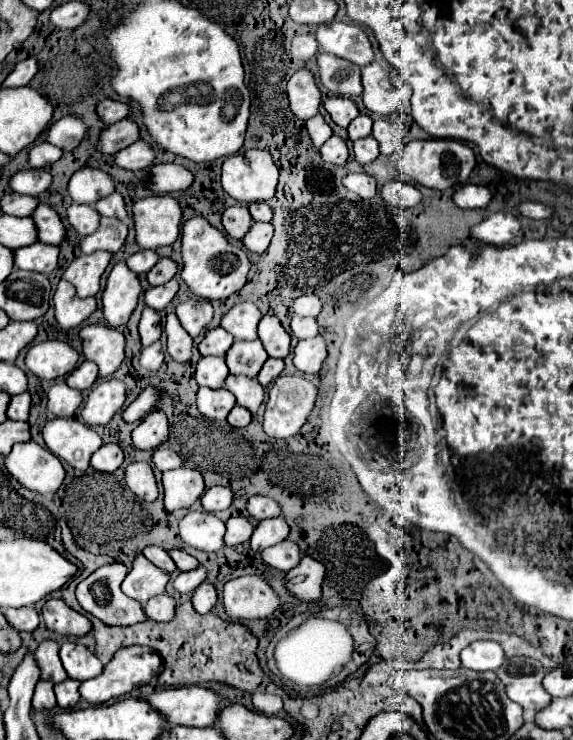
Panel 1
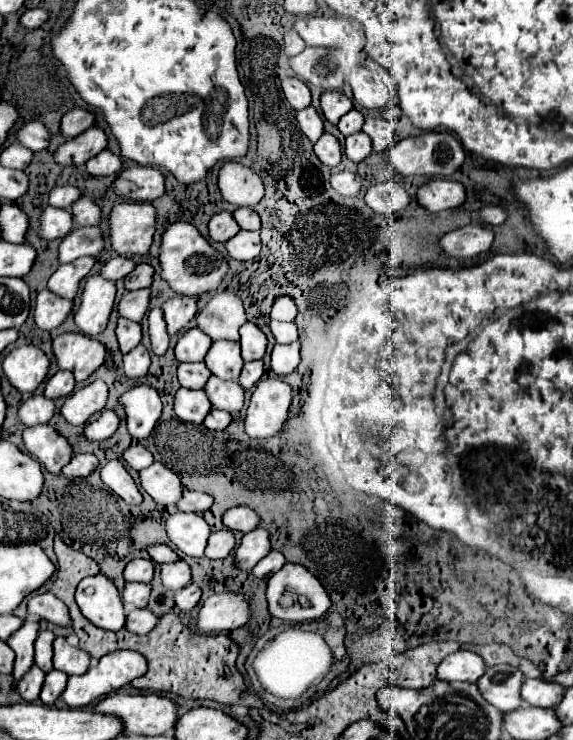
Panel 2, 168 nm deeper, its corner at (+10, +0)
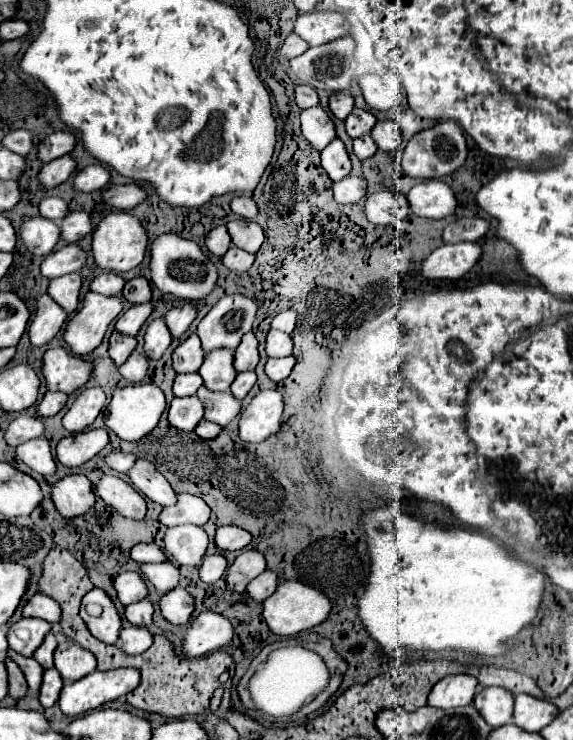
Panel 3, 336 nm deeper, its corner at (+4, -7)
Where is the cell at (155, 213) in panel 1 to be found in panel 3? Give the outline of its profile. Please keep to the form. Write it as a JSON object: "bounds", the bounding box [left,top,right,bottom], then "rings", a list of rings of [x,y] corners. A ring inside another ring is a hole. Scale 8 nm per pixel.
{"bounds":[92,211,148,273],"rings":[[[116,211],[106,215],[92,233],[92,253],[98,267],[114,271],[114,273],[124,273],[140,265],[146,255],[146,247],[148,247],[148,233],[144,225],[140,223],[138,217],[126,211]]]}

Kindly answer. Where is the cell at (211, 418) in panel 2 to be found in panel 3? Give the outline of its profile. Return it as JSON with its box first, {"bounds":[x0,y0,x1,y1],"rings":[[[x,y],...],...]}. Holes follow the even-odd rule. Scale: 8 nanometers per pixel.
{"bounds":[194,421,222,439],"rings":[[[200,421],[200,425],[196,425],[194,431],[196,431],[196,435],[202,437],[202,439],[216,439],[216,437],[220,435],[222,427],[216,425],[216,423],[210,423],[210,421]]]}

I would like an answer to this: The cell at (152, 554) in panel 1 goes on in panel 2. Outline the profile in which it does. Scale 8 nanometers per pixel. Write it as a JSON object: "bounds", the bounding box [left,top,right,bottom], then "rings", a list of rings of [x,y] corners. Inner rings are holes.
{"bounds":[124,558,154,584],"rings":[[[134,558],[124,568],[124,580],[126,582],[150,584],[152,574],[154,574],[154,566],[152,566],[150,560],[144,560],[144,558]]]}

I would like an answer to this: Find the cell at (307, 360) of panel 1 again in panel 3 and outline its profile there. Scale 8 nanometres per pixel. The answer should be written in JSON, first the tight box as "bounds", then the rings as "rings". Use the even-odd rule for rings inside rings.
{"bounds":[266,355,296,383],"rings":[[[294,355],[282,357],[282,359],[268,359],[268,363],[266,363],[266,373],[268,373],[268,377],[270,377],[272,381],[280,383],[280,381],[284,381],[284,379],[292,373],[294,365],[296,365],[296,357],[294,357]]]}

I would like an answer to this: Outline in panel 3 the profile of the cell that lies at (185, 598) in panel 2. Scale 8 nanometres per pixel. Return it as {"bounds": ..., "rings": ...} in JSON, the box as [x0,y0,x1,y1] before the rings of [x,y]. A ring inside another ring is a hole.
{"bounds":[160,587,194,625],"rings":[[[176,587],[162,597],[160,611],[170,623],[186,625],[194,613],[194,597],[186,589]]]}

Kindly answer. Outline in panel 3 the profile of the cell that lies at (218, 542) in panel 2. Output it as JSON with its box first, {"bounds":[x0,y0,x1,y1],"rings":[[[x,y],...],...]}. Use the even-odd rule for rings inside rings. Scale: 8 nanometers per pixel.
{"bounds":[200,553,228,585],"rings":[[[214,553],[214,555],[206,555],[202,565],[200,565],[200,579],[208,585],[216,583],[224,571],[228,567],[228,561],[226,561],[226,555],[224,553]]]}

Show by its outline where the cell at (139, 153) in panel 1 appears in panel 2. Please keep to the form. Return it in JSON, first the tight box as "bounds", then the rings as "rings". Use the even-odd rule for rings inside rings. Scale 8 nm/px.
{"bounds":[86,150,122,176],"rings":[[[104,150],[86,162],[86,172],[90,176],[112,176],[122,170],[122,162],[110,150]]]}

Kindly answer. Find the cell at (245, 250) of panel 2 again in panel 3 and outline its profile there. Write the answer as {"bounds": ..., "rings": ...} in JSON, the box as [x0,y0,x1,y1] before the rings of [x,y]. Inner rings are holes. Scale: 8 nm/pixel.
{"bounds":[222,247,256,273],"rings":[[[230,247],[228,253],[222,257],[222,263],[224,263],[228,269],[232,269],[232,271],[242,273],[242,271],[248,271],[248,269],[252,267],[254,259],[256,259],[256,255],[248,253],[248,251],[240,249],[240,247]]]}

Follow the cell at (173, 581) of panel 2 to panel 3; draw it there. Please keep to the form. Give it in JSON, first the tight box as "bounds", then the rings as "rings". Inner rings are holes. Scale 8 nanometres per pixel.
{"bounds":[142,563,180,593],"rings":[[[158,563],[158,565],[142,565],[142,575],[160,591],[170,593],[178,587],[180,571],[174,563]]]}

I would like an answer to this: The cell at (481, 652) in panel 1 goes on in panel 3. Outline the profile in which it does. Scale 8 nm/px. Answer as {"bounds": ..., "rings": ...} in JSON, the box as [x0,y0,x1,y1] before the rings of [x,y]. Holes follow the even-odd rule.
{"bounds":[428,675,478,707],"rings":[[[446,675],[438,681],[428,697],[428,705],[432,707],[458,707],[474,701],[478,681],[472,675]]]}

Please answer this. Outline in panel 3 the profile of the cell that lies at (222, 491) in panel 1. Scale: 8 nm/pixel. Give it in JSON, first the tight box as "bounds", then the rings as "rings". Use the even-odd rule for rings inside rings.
{"bounds":[160,495,210,527],"rings":[[[178,495],[178,503],[172,507],[166,507],[160,513],[160,523],[166,527],[176,527],[184,523],[204,525],[210,519],[210,507],[194,495]]]}

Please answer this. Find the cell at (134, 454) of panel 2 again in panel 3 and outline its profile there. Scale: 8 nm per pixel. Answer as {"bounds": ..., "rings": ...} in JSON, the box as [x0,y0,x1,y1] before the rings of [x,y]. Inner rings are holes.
{"bounds":[106,451,138,473],"rings":[[[120,451],[106,455],[106,463],[108,463],[114,471],[120,471],[120,473],[128,473],[128,471],[134,467],[136,459],[138,459],[138,457],[136,457],[134,453],[120,453]]]}

